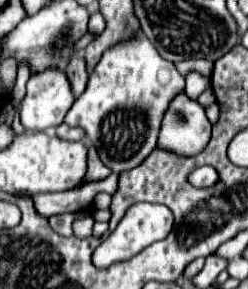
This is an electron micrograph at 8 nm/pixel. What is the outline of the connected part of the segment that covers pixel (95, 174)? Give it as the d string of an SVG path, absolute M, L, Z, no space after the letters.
M90 146L90 148L88 148L88 172L86 172L86 182L104 180L104 178L110 176L110 174L112 174L112 170L102 164L102 160L98 158L98 152L94 150L94 146Z

